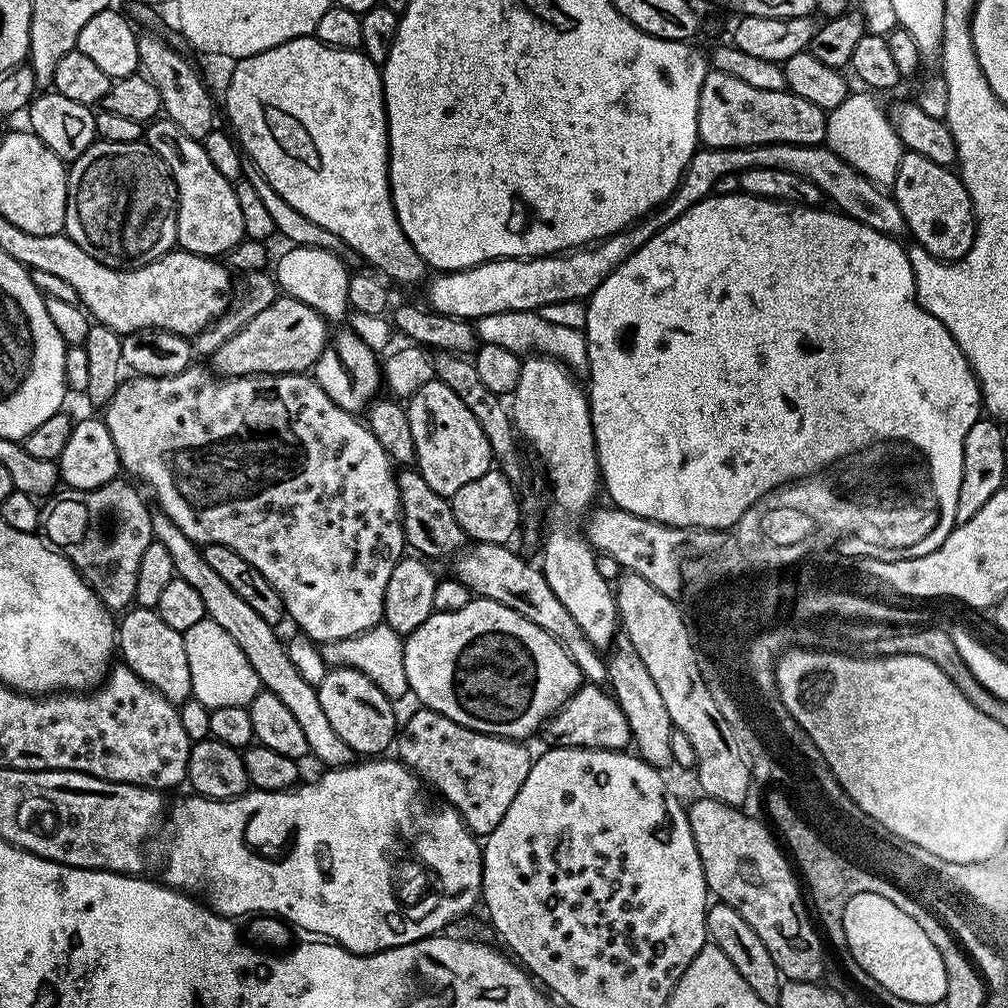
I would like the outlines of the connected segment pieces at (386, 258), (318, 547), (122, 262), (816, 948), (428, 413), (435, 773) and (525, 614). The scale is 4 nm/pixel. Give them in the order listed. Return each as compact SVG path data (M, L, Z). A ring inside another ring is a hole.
M310 35L299 36L290 42L282 42L270 50L262 50L253 56L246 56L243 60L235 61L231 66L233 67L232 77L229 78L228 89L224 92L224 108L228 111L228 120L233 128L231 131L239 147L246 153L247 159L255 162L258 170L266 178L266 182L270 182L270 186L274 186L274 190L278 190L278 194L282 194L282 198L286 198L286 202L290 202L290 206L298 210L298 214L310 218L310 222L318 222L318 226L330 230L330 234L338 234L342 242L352 247L361 261L369 260L373 264L371 267L393 285L394 283L416 284L420 279L423 281L424 272L426 273L424 259L422 254L418 254L418 250L414 250L410 238L406 238L398 222L398 214L394 210L392 201L392 187L388 185L388 115L384 109L384 81L378 65L370 62L370 58L365 56L363 51L331 48L316 39L315 35Z
M193 366L173 376L138 376L125 379L117 386L116 393L102 408L102 419L114 438L114 446L120 455L120 467L129 477L141 476L152 487L159 511L163 512L197 546L221 544L230 546L234 554L242 554L254 570L258 570L278 590L284 603L287 619L297 624L299 631L317 645L329 644L342 638L352 638L370 630L384 618L386 582L390 573L405 555L404 522L400 506L400 491L396 485L397 473L392 472L394 462L382 450L378 438L359 415L342 410L318 386L311 375L291 372L277 376L229 376L221 378L207 367Z
M97 139L96 143L91 144L78 159L71 161L68 168L68 201L66 202L63 235L68 236L74 242L78 242L78 246L82 246L82 250L86 250L86 254L90 254L90 258L98 258L100 264L105 264L111 268L141 268L150 262L154 262L159 256L165 256L167 252L173 251L176 244L177 207L176 183L172 180L166 162L162 162L162 158L148 143L140 140L134 142L106 142Z
M701 795L699 799L692 805L689 803L686 811L709 893L719 903L734 906L734 910L738 910L738 914L750 922L754 934L758 934L766 950L770 950L770 958L774 958L774 966L778 966L785 981L797 980L811 984L823 981L824 948L820 945L821 933L806 907L801 881L789 857L776 849L777 837L770 831L769 825L763 819L755 820L740 812L744 810L739 807L722 804L706 795Z
M433 378L407 401L406 407L410 431L414 433L415 467L420 476L426 478L426 486L430 486L430 490L450 498L458 494L466 482L482 478L482 474L493 467L492 450L486 442L486 434L482 434L482 426L478 426L478 418L466 410L450 386Z
M423 707L399 729L394 741L394 752L400 763L416 773L429 789L437 788L448 799L445 801L455 808L472 833L486 838L492 833L494 826L502 822L502 814L510 810L510 802L514 802L518 790L522 790L522 782L526 782L526 774L530 774L534 756L533 753L528 753L528 746L518 740L507 740L501 736L470 730L434 710Z
M479 542L465 547L454 560L455 579L462 581L477 597L510 606L510 610L522 614L522 618L530 618L534 626L542 626L542 630L546 630L546 634L553 636L564 647L566 654L570 654L587 683L603 685L608 678L608 662L601 649L596 648L586 638L586 634L582 634L582 629L578 627L578 622L574 622L570 610L566 610L566 606L558 602L558 594L550 590L550 582L546 582L543 571L510 549L508 544Z

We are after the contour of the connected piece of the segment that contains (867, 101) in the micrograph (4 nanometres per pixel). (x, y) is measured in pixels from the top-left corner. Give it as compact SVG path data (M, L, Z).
M849 91L848 97L837 108L828 112L828 125L824 135L826 147L846 162L850 162L850 166L870 178L870 182L890 186L896 180L898 166L906 149L894 130L886 108L875 100L877 97L871 91L859 91Z

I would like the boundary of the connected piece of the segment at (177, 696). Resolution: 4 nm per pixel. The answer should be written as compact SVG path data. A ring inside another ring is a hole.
M133 607L123 613L117 629L117 649L124 658L125 667L133 669L162 698L177 706L193 699L193 682L190 677L190 664L186 657L183 633L180 633L164 620L155 609Z

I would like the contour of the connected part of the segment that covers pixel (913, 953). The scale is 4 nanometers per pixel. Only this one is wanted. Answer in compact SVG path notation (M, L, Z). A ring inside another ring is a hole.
M857 895L846 902L840 924L844 928L847 955L852 956L868 976L876 976L880 984L888 984L892 992L908 996L917 1006L941 1003L947 990L942 954L909 914L879 896Z

